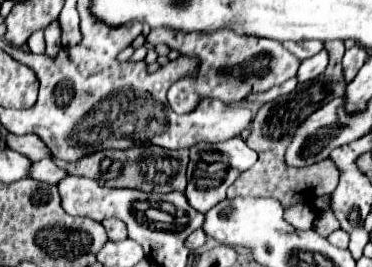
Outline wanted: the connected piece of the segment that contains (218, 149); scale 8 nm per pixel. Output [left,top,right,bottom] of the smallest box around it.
[187,137,257,213]

